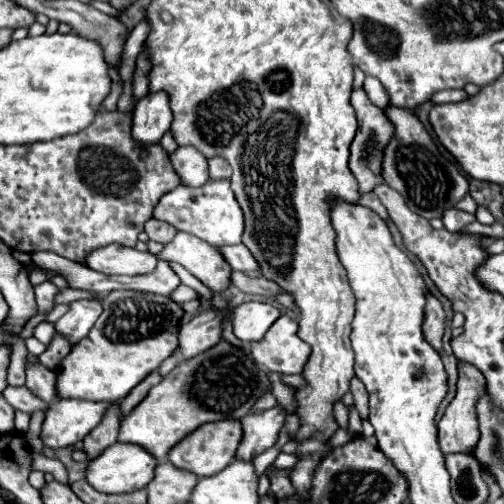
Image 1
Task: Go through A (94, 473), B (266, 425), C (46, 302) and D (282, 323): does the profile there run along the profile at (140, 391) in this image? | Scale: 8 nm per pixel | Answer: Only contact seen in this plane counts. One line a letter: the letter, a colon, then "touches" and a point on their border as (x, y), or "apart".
A: apart
B: apart
C: apart
D: apart

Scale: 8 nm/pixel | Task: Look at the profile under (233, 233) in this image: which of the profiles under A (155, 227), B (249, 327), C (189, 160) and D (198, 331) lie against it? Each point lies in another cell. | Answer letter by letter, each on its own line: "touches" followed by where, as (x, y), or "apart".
A: touches (165, 221)
B: apart
C: touches (195, 186)
D: apart

